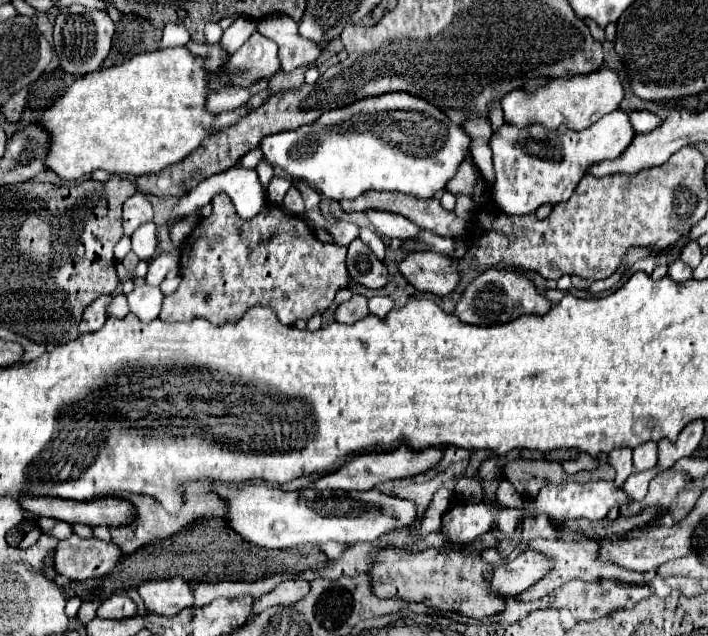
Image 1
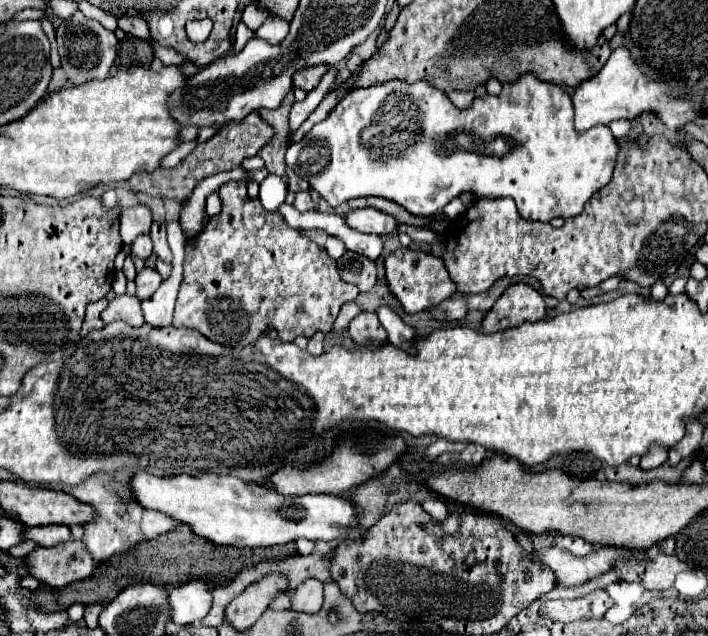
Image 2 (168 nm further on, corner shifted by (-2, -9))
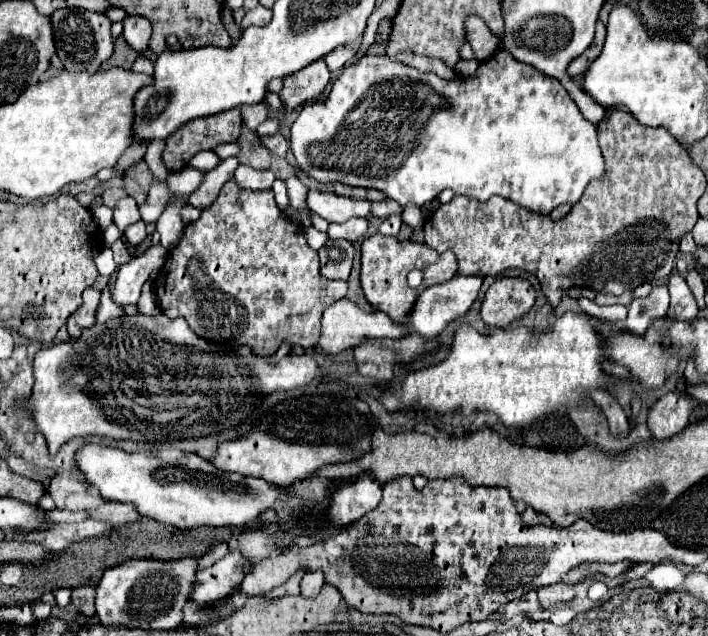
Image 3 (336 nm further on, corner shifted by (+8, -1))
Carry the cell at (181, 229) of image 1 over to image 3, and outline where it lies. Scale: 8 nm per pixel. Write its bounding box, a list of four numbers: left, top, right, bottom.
[329,218,367,242]

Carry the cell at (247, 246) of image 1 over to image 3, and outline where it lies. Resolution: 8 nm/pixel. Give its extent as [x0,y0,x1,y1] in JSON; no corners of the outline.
[155,178,347,356]

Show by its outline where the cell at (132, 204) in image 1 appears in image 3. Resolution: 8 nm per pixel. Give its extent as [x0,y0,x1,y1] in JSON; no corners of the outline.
[113,196,141,232]

